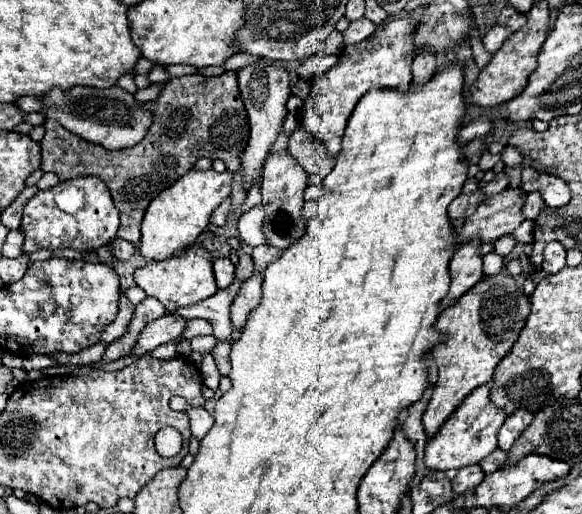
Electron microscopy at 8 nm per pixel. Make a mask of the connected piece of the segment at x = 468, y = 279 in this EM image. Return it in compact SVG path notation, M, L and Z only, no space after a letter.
M470 240L458 246L452 262L450 262L450 276L452 276L452 284L450 284L450 292L448 296L442 300L442 308L454 304L454 300L458 300L464 292L468 292L476 282L482 280L484 272L482 272L482 252L480 252L482 242L480 240Z

